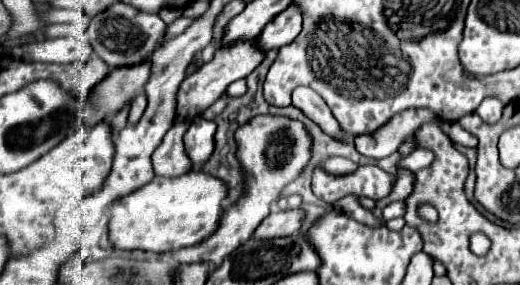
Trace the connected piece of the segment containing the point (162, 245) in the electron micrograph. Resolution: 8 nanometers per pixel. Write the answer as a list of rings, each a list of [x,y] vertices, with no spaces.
[[[189,171],[181,177],[155,177],[153,183],[119,197],[107,211],[107,235],[113,249],[171,253],[195,245],[209,237],[221,219],[221,201],[227,189],[223,181],[201,171]]]

